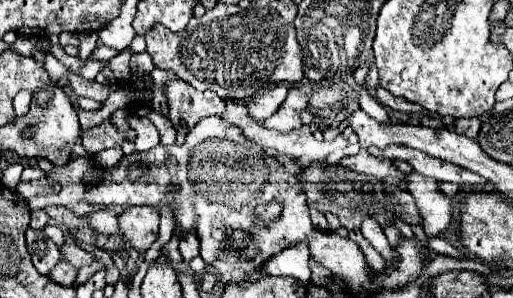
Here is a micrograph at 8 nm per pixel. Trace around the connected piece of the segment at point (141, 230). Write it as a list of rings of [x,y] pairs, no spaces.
[[[131,206],[119,216],[121,234],[141,254],[137,266],[143,262],[145,250],[157,240],[159,234],[159,210],[153,206]]]

